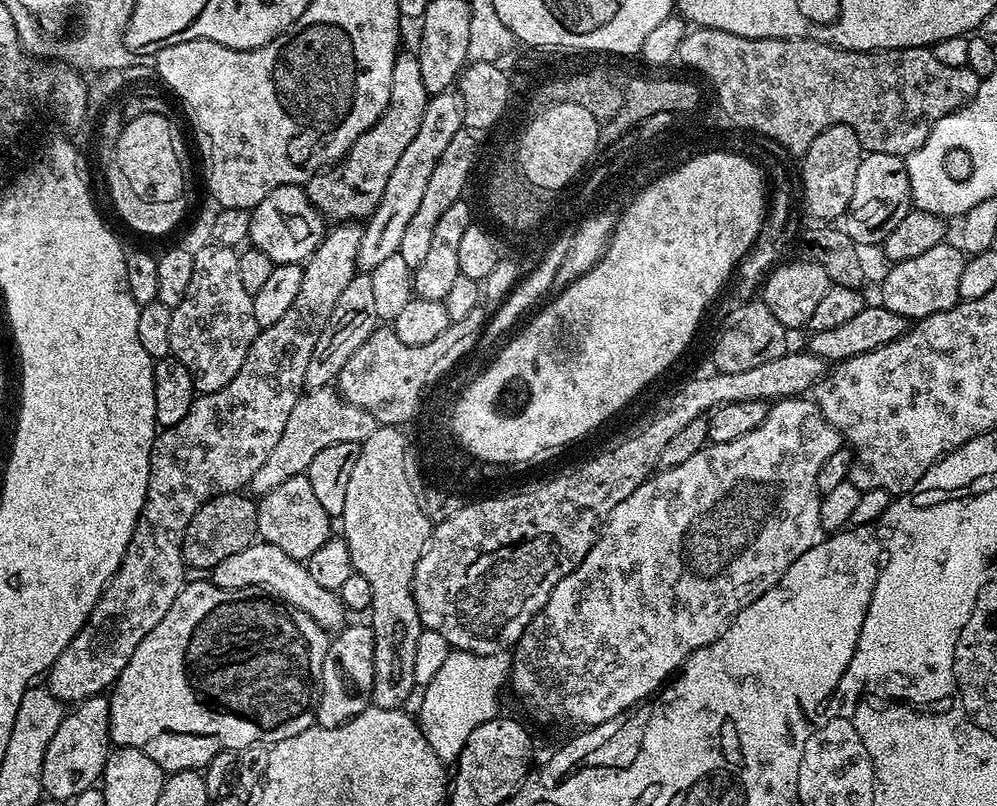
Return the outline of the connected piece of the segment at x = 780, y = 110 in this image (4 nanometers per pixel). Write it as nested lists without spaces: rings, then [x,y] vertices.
[[[693,27],[685,31],[681,38],[681,45],[678,46],[676,55],[682,62],[687,64],[699,65],[708,72],[708,77],[717,81],[717,88],[720,89],[720,97],[724,107],[731,112],[731,116],[739,120],[741,124],[752,125],[759,128],[760,131],[775,136],[773,144],[781,142],[785,146],[785,153],[788,156],[803,157],[806,150],[810,150],[810,142],[835,124],[845,124],[858,134],[860,144],[863,146],[865,153],[877,152],[878,154],[894,154],[895,156],[908,157],[911,152],[918,150],[922,142],[930,134],[930,130],[942,118],[946,118],[950,113],[957,112],[964,105],[971,102],[978,94],[978,86],[981,82],[981,76],[974,74],[974,70],[963,68],[962,66],[945,66],[943,62],[938,62],[934,58],[931,47],[926,48],[883,48],[881,52],[855,52],[845,48],[835,48],[832,44],[823,44],[817,40],[783,40],[782,38],[746,38],[738,34],[730,34],[726,30],[714,30],[713,28]]]

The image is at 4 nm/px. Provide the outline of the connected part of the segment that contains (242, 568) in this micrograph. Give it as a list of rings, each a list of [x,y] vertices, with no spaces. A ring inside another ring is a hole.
[[[253,542],[250,546],[246,546],[246,550],[230,554],[230,558],[218,562],[218,566],[211,568],[210,580],[220,588],[228,588],[232,592],[263,590],[275,599],[283,600],[284,603],[310,614],[310,618],[314,618],[314,622],[318,622],[318,626],[322,626],[325,630],[339,630],[345,627],[346,609],[339,595],[326,590],[326,586],[318,586],[318,582],[310,578],[307,563],[290,558],[290,554],[278,550],[278,546]]]

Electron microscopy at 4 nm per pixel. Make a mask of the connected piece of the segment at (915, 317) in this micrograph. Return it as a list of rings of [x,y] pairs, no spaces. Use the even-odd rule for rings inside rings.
[[[945,242],[918,254],[918,258],[895,261],[880,284],[879,303],[883,308],[894,310],[894,314],[902,314],[910,322],[915,322],[959,304],[958,281],[966,256],[955,243],[952,244]]]

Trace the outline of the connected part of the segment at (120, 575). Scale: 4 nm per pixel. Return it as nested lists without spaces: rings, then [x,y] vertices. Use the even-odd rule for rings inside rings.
[[[342,222],[333,228],[336,229],[333,232],[331,229],[325,235],[324,241],[303,265],[302,286],[290,310],[286,310],[286,314],[282,314],[274,326],[257,331],[246,354],[246,362],[242,362],[242,370],[238,370],[238,374],[234,374],[234,378],[230,378],[222,390],[197,395],[182,422],[157,431],[150,454],[150,482],[142,514],[134,526],[126,554],[104,587],[103,594],[98,598],[82,630],[74,634],[70,646],[58,654],[46,673],[46,686],[61,702],[83,702],[111,689],[122,674],[126,662],[130,662],[130,654],[134,654],[138,642],[142,642],[142,638],[146,638],[146,634],[150,634],[150,630],[154,630],[154,626],[166,618],[166,610],[174,606],[174,598],[178,598],[185,586],[186,565],[182,542],[186,538],[186,526],[190,526],[190,518],[194,518],[194,514],[198,514],[198,510],[210,498],[221,496],[223,492],[247,489],[254,474],[258,474],[262,467],[262,462],[266,462],[270,450],[274,450],[278,438],[282,438],[282,430],[286,430],[286,422],[290,419],[290,410],[294,410],[298,398],[306,391],[304,383],[306,366],[310,366],[310,354],[314,354],[314,346],[318,346],[318,338],[322,338],[322,330],[326,330],[326,322],[330,322],[330,314],[334,314],[334,306],[338,306],[342,290],[346,290],[347,284],[358,275],[356,259],[363,227],[356,222]]]

